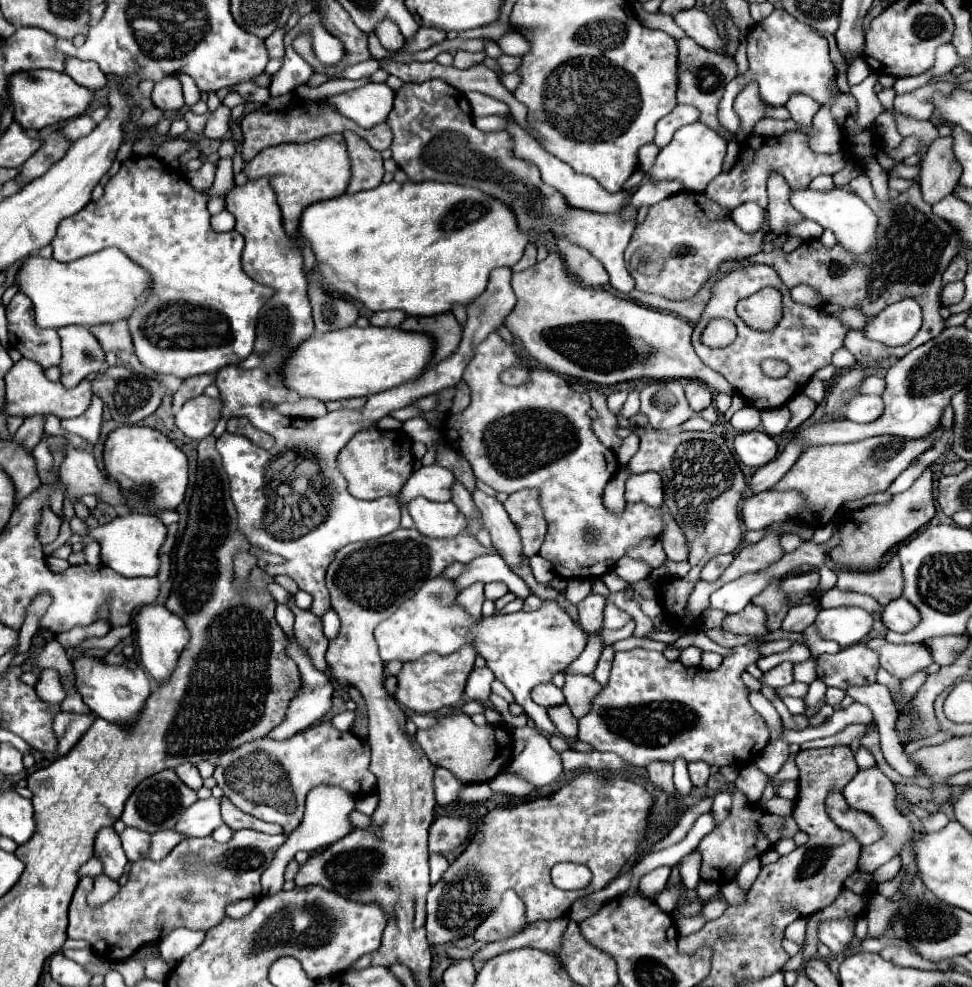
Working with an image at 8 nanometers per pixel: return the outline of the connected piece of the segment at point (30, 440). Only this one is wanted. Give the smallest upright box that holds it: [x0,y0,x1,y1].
[14,415,46,449]

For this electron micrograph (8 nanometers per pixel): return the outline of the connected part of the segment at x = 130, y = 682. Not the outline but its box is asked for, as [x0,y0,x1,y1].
[72,657,150,725]

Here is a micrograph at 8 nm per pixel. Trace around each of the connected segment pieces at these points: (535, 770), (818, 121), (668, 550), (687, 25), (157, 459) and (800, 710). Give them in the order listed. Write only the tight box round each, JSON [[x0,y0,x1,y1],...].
[[506,727,562,787],[810,107,842,153],[660,513,688,561],[672,9,724,51],[104,427,188,509],[784,697,806,715]]

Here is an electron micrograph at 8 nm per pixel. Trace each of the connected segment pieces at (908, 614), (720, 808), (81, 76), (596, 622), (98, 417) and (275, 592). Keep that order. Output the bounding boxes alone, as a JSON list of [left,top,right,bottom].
[[882,597,920,633],[710,791,732,825],[66,57,108,91],[578,593,606,633],[62,397,102,445],[268,583,290,605]]

